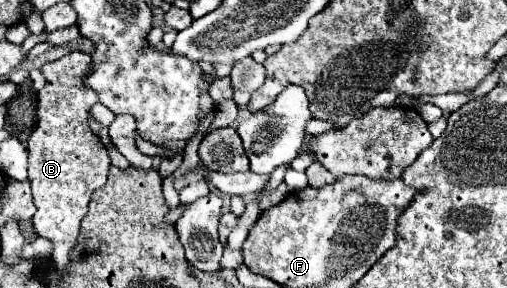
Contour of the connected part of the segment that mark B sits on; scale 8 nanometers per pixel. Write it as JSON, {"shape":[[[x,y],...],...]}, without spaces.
{"shape":[[[73,51],[39,69],[47,83],[37,93],[37,125],[27,139],[29,181],[37,207],[31,221],[35,233],[53,243],[51,259],[59,271],[65,271],[69,265],[69,251],[79,237],[81,219],[87,215],[91,193],[105,185],[111,165],[107,149],[99,145],[99,137],[91,133],[87,121],[89,109],[97,103],[95,93],[83,85],[89,63],[89,55]]]}

